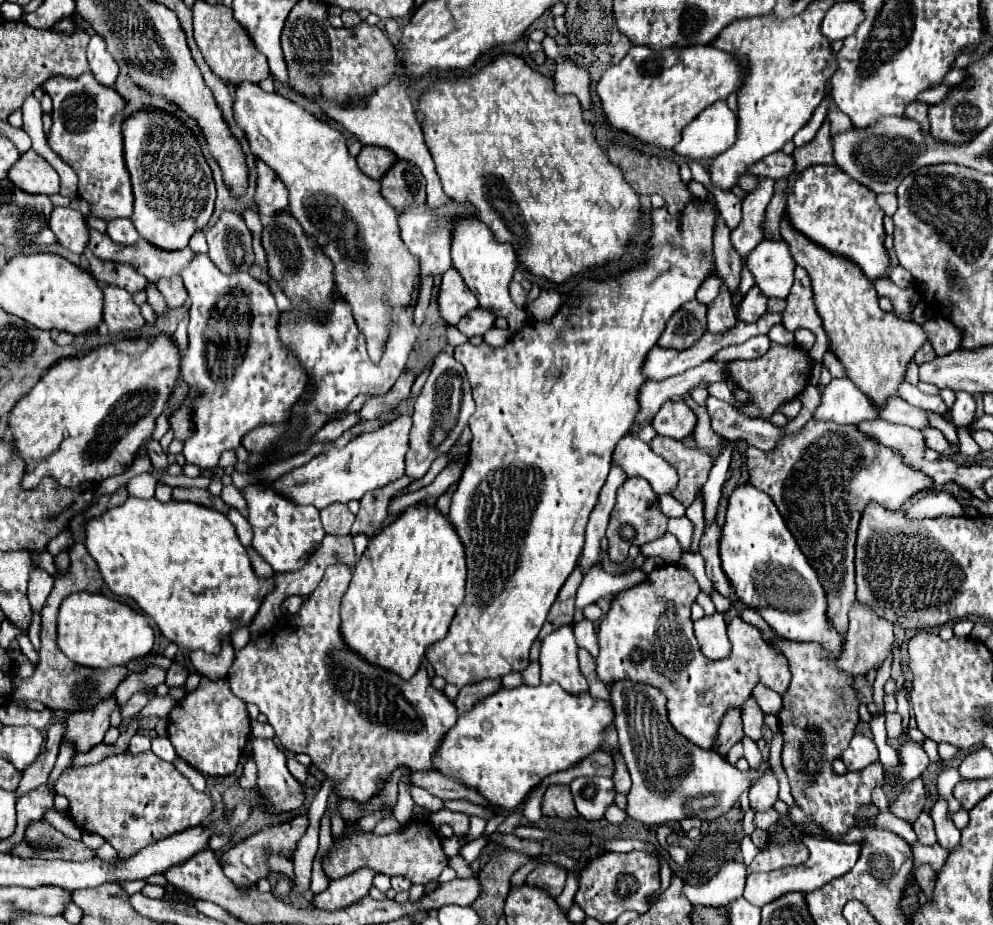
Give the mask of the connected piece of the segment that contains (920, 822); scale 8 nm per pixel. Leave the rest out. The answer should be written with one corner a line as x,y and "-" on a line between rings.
924,810
924,812
916,818
916,822
913,824
913,828
916,830
918,842
920,842
920,844
924,844
924,846
932,846
932,844
936,844
934,824
932,824
932,820
930,820
930,818
932,818
932,816

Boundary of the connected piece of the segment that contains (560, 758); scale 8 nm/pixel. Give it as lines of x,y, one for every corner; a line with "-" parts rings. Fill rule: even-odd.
556,682
540,686
524,684
518,688
500,688
492,696
478,700
472,710
458,716
458,722
440,740
432,764
442,776
462,782
470,790
476,790
488,800
488,804
514,810
522,798
540,784
540,780
574,766
590,752
598,750
602,744
602,732
612,722
612,718
614,710
610,704
590,700
590,694
572,696
564,692

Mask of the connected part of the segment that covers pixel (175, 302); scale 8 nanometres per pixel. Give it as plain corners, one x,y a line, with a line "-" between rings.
172,276
172,278
162,278
156,282
160,294
164,296
168,308
176,308
176,306
182,306
188,298
186,290
184,290
184,284
182,284
182,278
180,276

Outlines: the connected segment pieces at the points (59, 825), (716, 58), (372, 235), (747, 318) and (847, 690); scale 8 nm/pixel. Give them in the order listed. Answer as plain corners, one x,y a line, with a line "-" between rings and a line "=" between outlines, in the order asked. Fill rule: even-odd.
52,808
46,810
44,812
44,820
48,820
56,830
60,830
70,840
76,840
76,842
82,840
82,830
78,830
68,816
64,816
62,812
56,812
56,808
54,808
54,812
52,812
=
702,44
682,46
682,48
670,46
670,48
666,48
666,50
654,50
654,48
648,48
648,46
632,46
630,52
620,60
620,64
614,64
612,68
608,68
608,70
602,74
602,78
600,78
598,84
596,84
596,94
598,94
600,102
602,102
602,112
604,112
606,120
608,120
608,124
610,124
610,128
614,128
616,132
626,132
626,134
638,138
642,144
652,144
652,146
660,146
660,148
664,148
664,150
672,150
672,148
680,142
680,134
682,134
682,128
684,128
686,124
690,124
704,108
708,108
710,104
714,104
716,100
726,100
730,92
736,92
736,90
738,90
738,86
740,86
740,68
738,68
738,64
734,62
732,56
728,56
726,52
720,52
718,48
702,46
=
240,82
236,84
234,90
232,108
234,108
234,120
244,130
252,154
258,160
266,162
286,184
290,192
290,206
288,206
290,214
302,224
306,234
318,240
324,254
332,260
336,288
340,290
340,294
344,294
344,298
348,298
356,314
356,322
368,342
370,360
378,362
384,338
388,338
390,310
394,306
408,304
412,298
412,288
418,282
416,274
418,262
412,254
408,254
408,248
400,240
400,228
396,220
398,212
382,198
380,180
368,178
366,174
360,172
354,156
350,156
346,148
344,136
336,128
330,128
328,124
320,122
304,108
300,108
292,100
276,92
264,92
258,84
252,82
=
752,286
750,292
742,298
740,306
736,308
736,318
746,324
756,322
766,312
766,302
768,302
768,298
764,298
764,294
760,294
760,290
756,290
756,286
=
750,606
742,610
740,618
756,626
764,639
770,638
790,664
792,684
784,694
784,706
778,720
784,734
782,764
790,778
792,798
804,810
810,824
826,832
828,838
844,836
848,830
856,828
856,814
872,804
872,790
884,784
884,769
879,760
861,771
848,771
842,776
832,770
832,762
850,744
858,722
858,698
852,688
852,676
836,670
836,662
828,662
820,646
812,642
780,640

